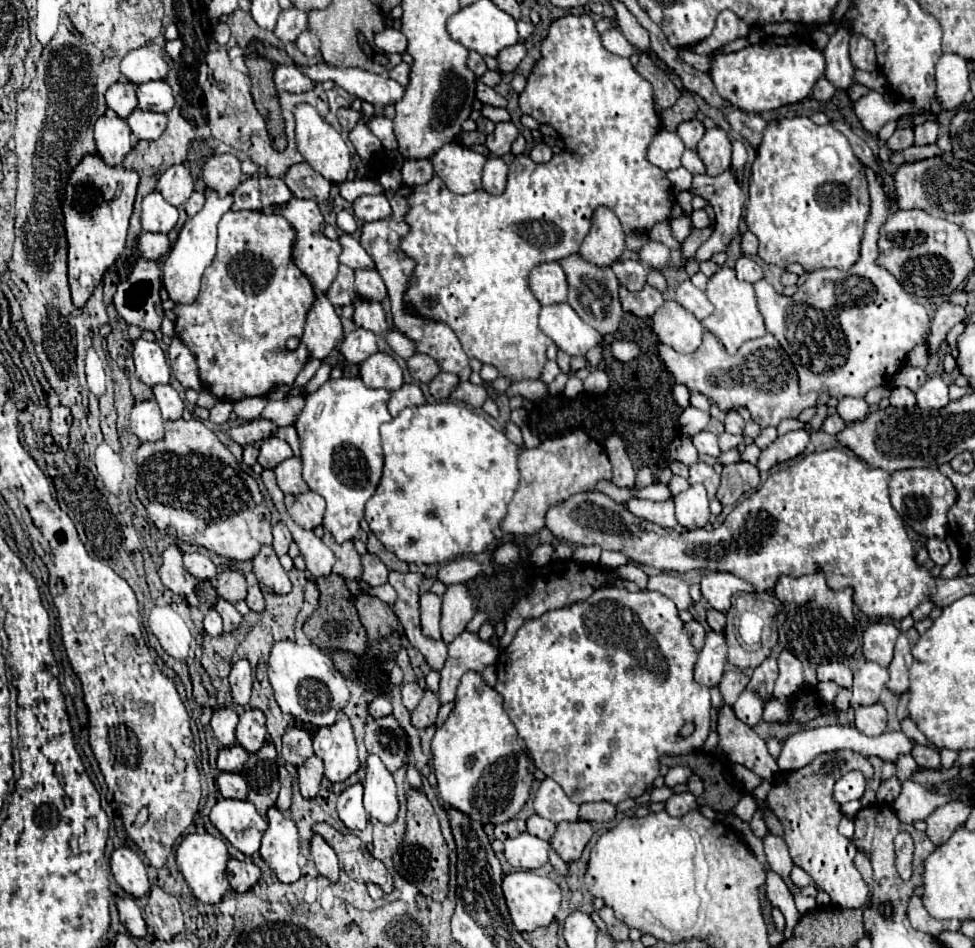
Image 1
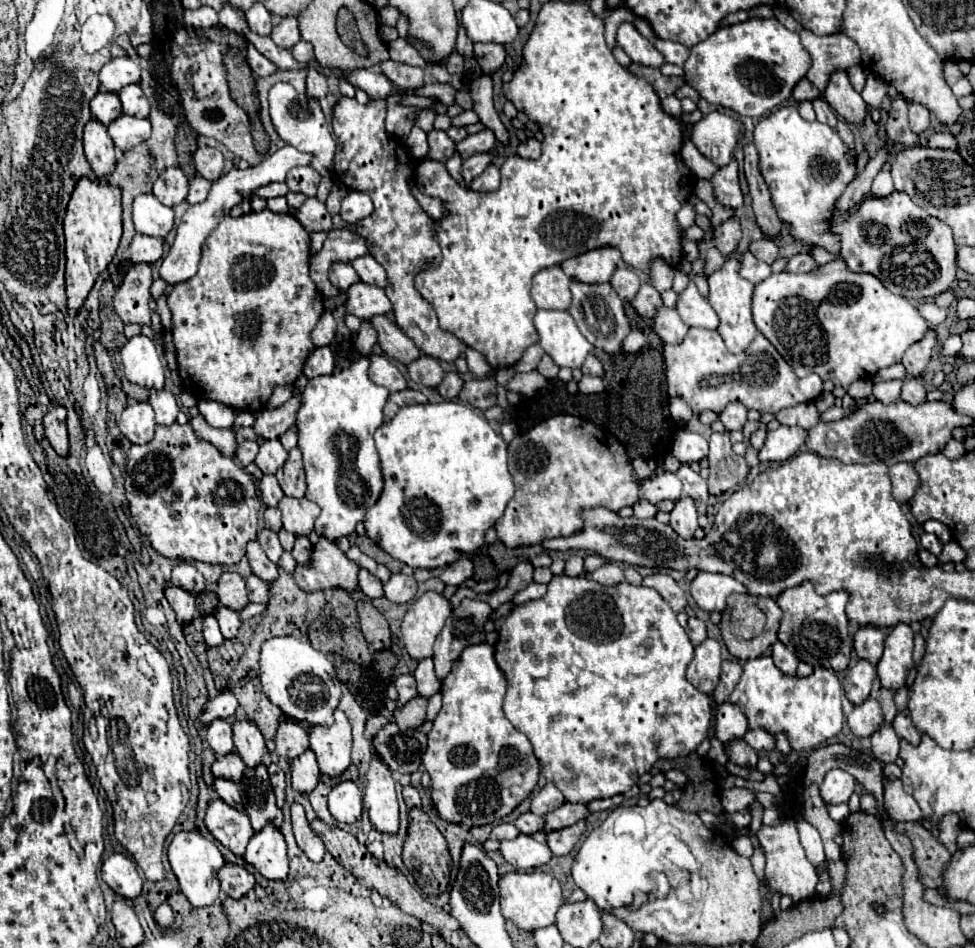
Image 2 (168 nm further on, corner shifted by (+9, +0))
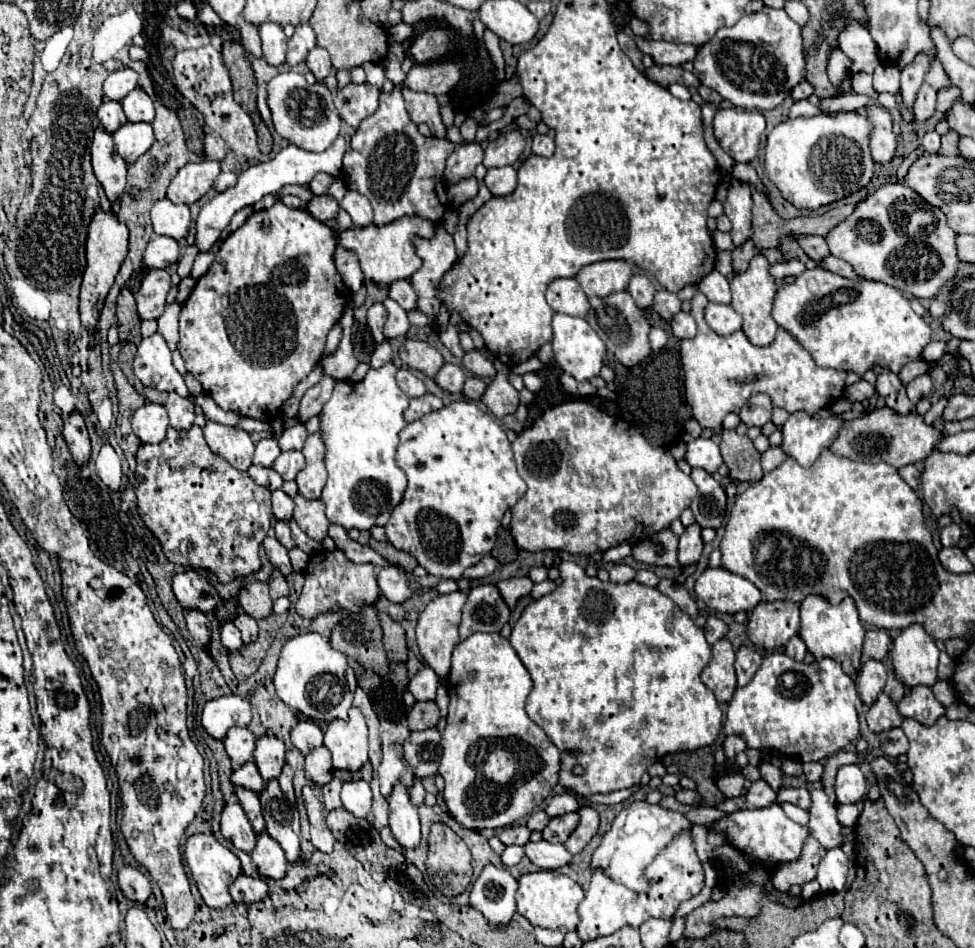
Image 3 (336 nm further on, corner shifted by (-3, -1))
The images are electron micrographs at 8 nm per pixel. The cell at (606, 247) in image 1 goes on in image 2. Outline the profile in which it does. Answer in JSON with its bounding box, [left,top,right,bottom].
[562,248,620,284]

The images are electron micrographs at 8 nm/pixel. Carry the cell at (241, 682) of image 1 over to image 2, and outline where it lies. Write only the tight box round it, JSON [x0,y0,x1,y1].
[198,690,238,724]

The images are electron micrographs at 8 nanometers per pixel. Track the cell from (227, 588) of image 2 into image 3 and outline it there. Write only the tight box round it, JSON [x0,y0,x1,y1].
[238,581,272,619]

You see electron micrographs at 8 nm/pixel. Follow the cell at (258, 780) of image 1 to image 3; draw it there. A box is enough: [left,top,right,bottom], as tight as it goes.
[260,779,300,863]

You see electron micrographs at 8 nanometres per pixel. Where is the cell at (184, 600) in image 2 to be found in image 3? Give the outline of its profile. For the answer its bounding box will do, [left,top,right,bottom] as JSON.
[184,609,210,649]

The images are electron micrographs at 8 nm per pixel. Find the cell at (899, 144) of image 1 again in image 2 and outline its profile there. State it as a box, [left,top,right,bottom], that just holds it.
[886,92,918,148]

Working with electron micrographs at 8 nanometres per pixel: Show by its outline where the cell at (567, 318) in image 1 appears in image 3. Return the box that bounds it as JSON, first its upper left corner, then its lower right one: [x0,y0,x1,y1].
[552,313,606,381]

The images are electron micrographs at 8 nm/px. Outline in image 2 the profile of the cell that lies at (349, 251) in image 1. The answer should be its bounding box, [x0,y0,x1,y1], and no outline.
[352,256,386,288]

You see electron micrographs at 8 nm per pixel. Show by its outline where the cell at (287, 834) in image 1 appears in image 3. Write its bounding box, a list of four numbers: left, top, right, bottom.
[250,831,290,879]

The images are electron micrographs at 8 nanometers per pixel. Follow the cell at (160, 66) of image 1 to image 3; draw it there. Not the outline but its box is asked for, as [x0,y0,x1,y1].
[104,67,138,101]

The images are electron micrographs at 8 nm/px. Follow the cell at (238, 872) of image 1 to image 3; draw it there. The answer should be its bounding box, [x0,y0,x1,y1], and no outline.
[230,873,268,905]

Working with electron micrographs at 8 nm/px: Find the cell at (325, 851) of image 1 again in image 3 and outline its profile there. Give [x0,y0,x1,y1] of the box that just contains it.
[302,785,336,853]

